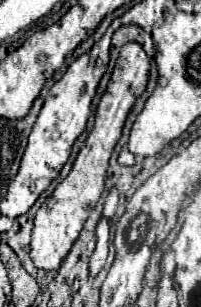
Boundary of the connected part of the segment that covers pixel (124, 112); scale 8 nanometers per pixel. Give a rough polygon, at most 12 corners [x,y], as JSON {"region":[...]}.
{"region":[[127,43],[93,131],[35,215],[31,259],[59,269],[103,193],[149,59]]}

